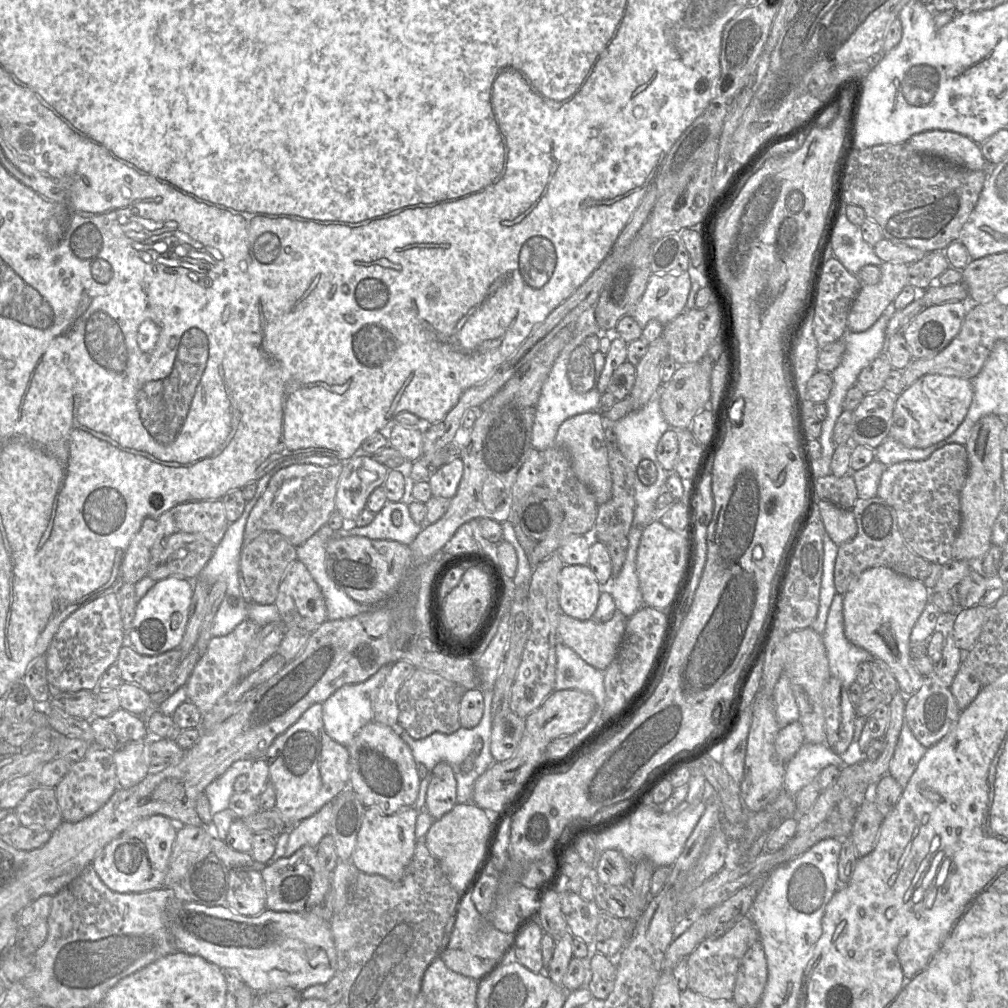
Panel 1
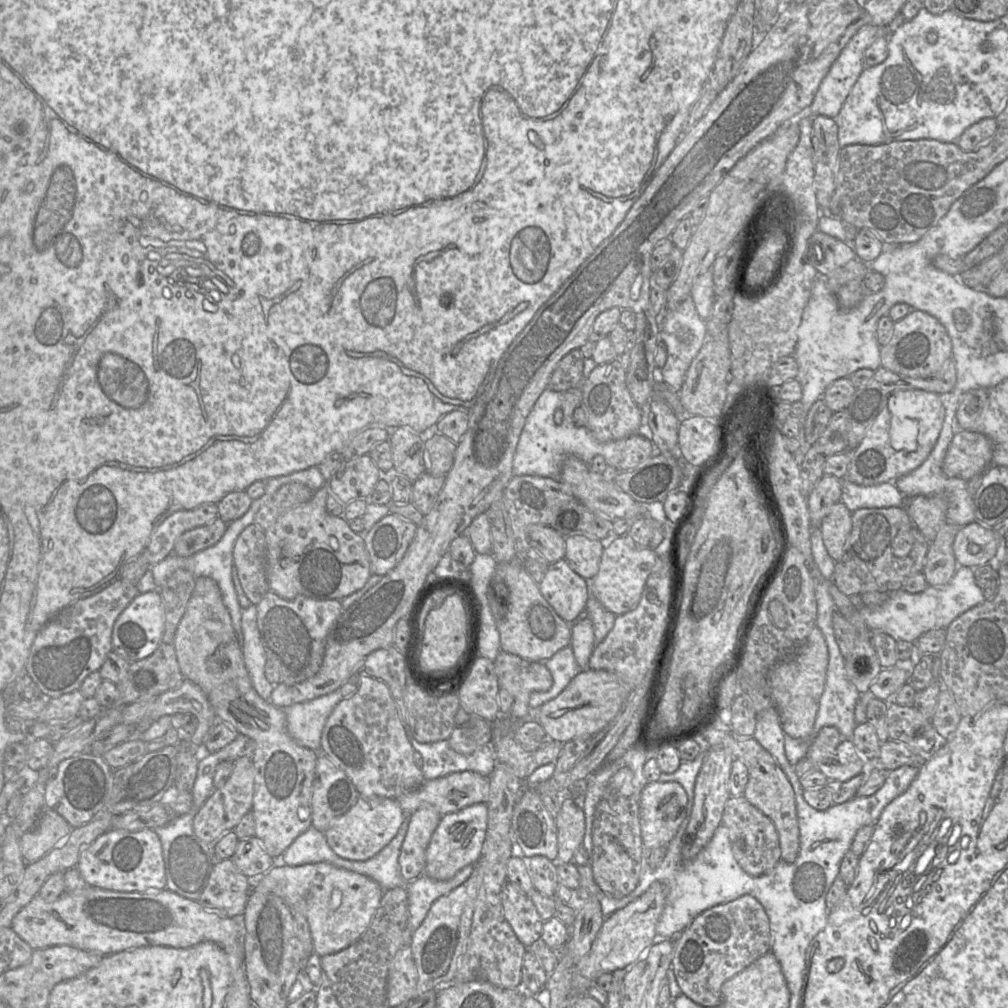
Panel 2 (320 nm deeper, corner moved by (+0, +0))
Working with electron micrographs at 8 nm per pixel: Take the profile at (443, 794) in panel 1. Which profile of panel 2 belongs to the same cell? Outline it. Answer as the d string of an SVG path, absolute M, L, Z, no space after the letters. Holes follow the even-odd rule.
M429 804L412 813L399 855L400 873L406 881L413 881L424 874L426 849L441 817Z

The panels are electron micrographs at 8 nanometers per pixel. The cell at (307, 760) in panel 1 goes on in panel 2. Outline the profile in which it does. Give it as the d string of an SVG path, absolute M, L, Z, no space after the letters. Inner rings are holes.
M205 576L196 578L194 591L175 632L174 647L183 677L204 691L218 721L227 723L238 734L245 735L255 742L252 756L254 795L251 810L255 820L255 837L271 857L282 858L282 854L294 840L312 826L312 786L319 752L296 743L287 731L285 711L262 699L254 689L244 664L230 613L223 603L217 582L212 578Z

